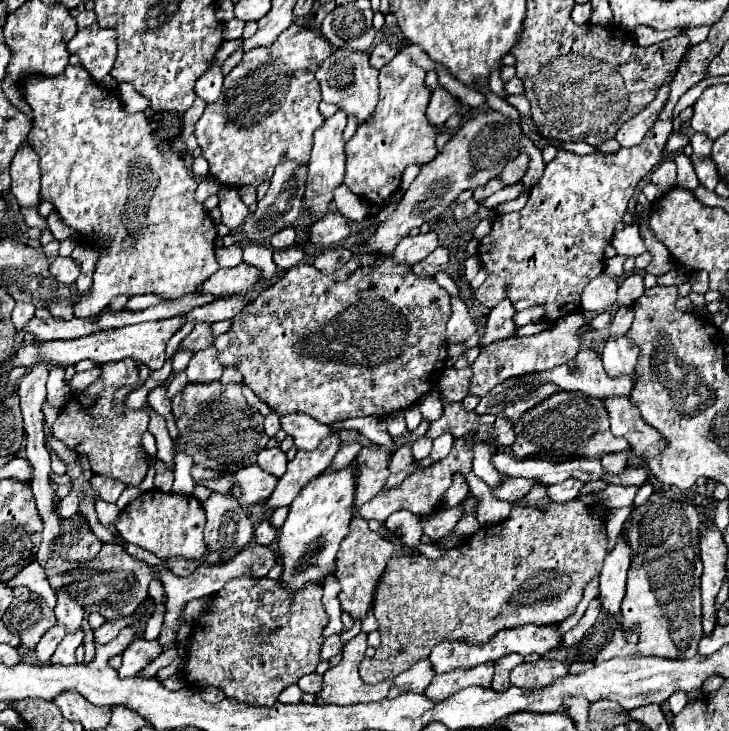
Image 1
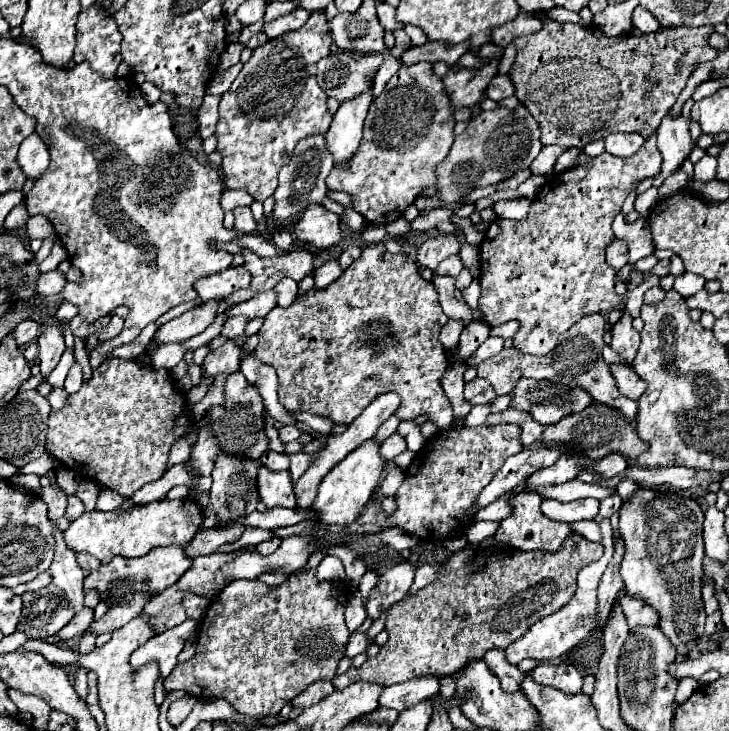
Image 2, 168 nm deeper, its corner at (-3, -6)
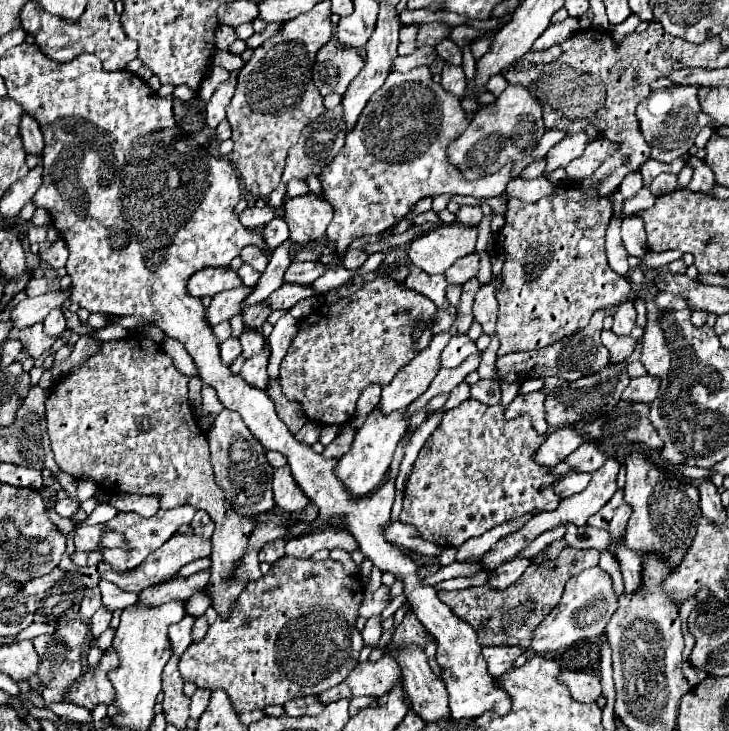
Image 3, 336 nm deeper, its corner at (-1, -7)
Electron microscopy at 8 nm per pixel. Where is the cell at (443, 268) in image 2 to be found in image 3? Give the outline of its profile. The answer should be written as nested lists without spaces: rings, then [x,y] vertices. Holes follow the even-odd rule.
[[[470,253],[462,259],[458,259],[458,263],[454,263],[454,267],[450,267],[450,271],[446,271],[446,279],[448,283],[460,283],[464,285],[468,279],[478,275],[478,267],[480,267],[480,257],[476,253]]]

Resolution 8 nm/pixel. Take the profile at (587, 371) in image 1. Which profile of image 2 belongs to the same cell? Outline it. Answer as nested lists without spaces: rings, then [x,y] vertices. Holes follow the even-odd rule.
[[[610,364],[610,372],[616,380],[618,392],[626,398],[640,398],[640,392],[644,392],[644,380],[630,368],[624,364]]]

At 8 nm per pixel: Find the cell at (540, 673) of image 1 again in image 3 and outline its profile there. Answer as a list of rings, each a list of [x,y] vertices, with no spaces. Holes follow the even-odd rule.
[[[562,671],[560,679],[570,689],[572,699],[578,701],[578,703],[596,703],[596,699],[602,695],[600,677],[594,675],[594,673]]]

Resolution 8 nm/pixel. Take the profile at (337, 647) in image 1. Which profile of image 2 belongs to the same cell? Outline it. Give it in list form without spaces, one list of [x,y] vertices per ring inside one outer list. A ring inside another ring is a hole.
[[[354,632],[354,634],[350,636],[346,648],[344,648],[344,656],[346,656],[346,658],[354,658],[356,654],[366,652],[366,648],[368,648],[366,634],[364,634],[364,632],[362,632],[362,634],[360,634],[360,632]]]

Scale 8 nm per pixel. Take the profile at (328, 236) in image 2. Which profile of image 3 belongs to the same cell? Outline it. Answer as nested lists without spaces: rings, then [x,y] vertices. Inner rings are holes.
[[[306,193],[306,195],[300,195],[300,197],[286,197],[284,199],[284,221],[290,227],[290,239],[304,245],[304,243],[322,239],[326,235],[326,227],[332,221],[332,207],[330,207],[328,201],[320,199],[314,193]]]

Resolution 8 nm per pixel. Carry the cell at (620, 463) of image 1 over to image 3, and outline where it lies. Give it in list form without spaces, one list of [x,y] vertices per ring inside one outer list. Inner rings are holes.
[[[610,457],[598,471],[592,473],[592,481],[582,493],[562,499],[556,511],[532,517],[524,527],[532,527],[538,537],[540,533],[564,523],[586,525],[588,517],[594,515],[600,507],[604,507],[604,503],[616,493],[618,469],[620,469],[620,463],[614,457]]]

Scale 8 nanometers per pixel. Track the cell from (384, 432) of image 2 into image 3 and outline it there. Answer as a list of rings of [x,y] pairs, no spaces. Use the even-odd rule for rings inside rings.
[[[480,353],[470,355],[462,365],[458,365],[456,369],[440,369],[440,373],[434,377],[434,381],[430,383],[430,387],[426,389],[424,395],[420,395],[412,405],[408,405],[408,415],[412,415],[414,411],[418,411],[422,405],[426,405],[432,397],[440,395],[440,393],[450,393],[458,383],[464,381],[464,377],[470,371],[476,371],[480,363]]]

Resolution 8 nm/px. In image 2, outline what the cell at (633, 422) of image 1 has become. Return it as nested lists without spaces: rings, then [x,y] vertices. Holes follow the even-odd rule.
[[[592,314],[592,316],[584,316],[580,322],[576,322],[568,332],[564,332],[564,338],[560,338],[556,350],[552,350],[552,354],[546,356],[530,356],[524,354],[520,350],[512,348],[502,348],[500,354],[480,362],[476,366],[478,376],[486,378],[492,386],[496,396],[504,396],[512,390],[512,386],[516,386],[516,382],[520,378],[536,378],[536,380],[550,380],[550,382],[560,382],[566,386],[578,386],[582,390],[586,390],[594,402],[602,402],[606,406],[616,408],[624,420],[628,424],[634,422],[636,418],[636,402],[632,402],[630,398],[624,398],[618,394],[616,390],[616,382],[608,370],[608,364],[602,360],[602,336],[606,330],[606,318],[602,314]]]

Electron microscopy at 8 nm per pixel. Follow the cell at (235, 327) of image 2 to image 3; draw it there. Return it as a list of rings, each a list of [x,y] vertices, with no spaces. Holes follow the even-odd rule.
[[[262,301],[262,303],[256,303],[256,305],[246,307],[246,311],[244,311],[242,315],[244,315],[246,327],[250,327],[250,329],[258,329],[258,327],[262,327],[262,325],[266,323],[266,319],[268,319],[270,313],[272,313],[270,305],[268,305],[266,301]]]

